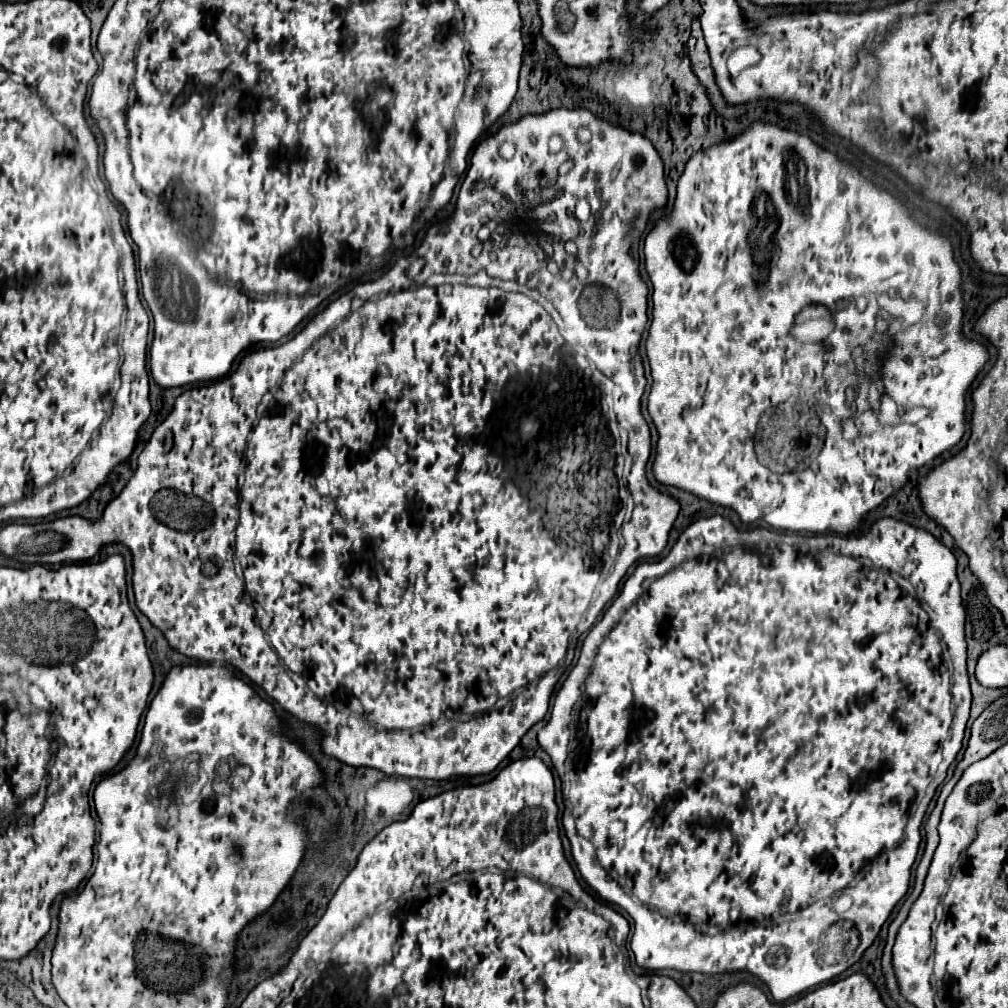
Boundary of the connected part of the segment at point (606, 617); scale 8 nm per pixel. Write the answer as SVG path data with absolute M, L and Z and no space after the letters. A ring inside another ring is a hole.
M711 516L711 518L703 518L703 520L697 520L697 522L693 522L693 524L691 524L691 526L689 526L689 528L687 528L687 530L685 530L685 532L683 532L683 534L681 534L681 536L679 536L679 540L677 540L677 544L675 544L675 546L673 546L673 550L671 550L671 554L669 554L669 556L667 556L667 558L663 558L663 560L659 560L659 562L643 562L643 564L639 564L639 566L637 566L637 568L635 568L635 574L631 574L631 576L629 576L629 578L627 578L627 582L625 582L625 586L623 586L623 590L621 590L621 594L619 594L619 596L617 596L617 598L615 598L615 600L613 600L613 604L611 604L611 606L609 606L609 608L607 608L607 612L605 612L605 614L603 614L603 618L601 618L601 622L597 622L597 624L595 624L595 626L593 626L593 628L591 628L591 632L589 632L589 634L587 634L587 638L585 638L585 642L583 642L583 648L581 648L581 656L579 656L579 660L577 660L577 664L575 664L575 666L573 666L573 670L571 670L571 672L569 672L569 676L567 676L567 680L565 680L565 682L563 682L563 684L561 684L561 690L557 690L557 694L555 694L555 702L553 702L553 712L551 712L551 718L549 718L549 722L547 722L547 724L545 724L545 726L543 726L543 728L541 728L541 730L539 730L539 734L537 734L537 738L539 738L539 744L541 744L541 748L543 748L543 750L545 750L545 752L547 752L547 754L549 754L549 756L551 756L551 760L553 760L553 766L555 766L555 770L556 770L556 772L557 772L557 773L558 773L558 775L559 775L559 777L563 777L563 775L564 775L564 773L565 773L565 767L564 767L564 764L565 764L565 760L567 760L567 757L568 757L568 750L569 750L569 738L571 738L571 734L569 734L569 724L571 724L571 710L573 710L573 706L575 706L575 702L577 702L577 700L579 700L579 698L583 698L583 700L581 700L581 702L579 702L579 704L581 704L581 712L579 712L579 718L577 718L577 720L575 720L575 726L577 726L577 736L575 736L575 740L577 740L577 742L579 742L579 744L581 744L581 754L583 754L583 762L585 762L585 764L583 764L583 762L581 762L581 768L577 768L577 766L575 766L575 772L569 772L569 780L571 780L571 792L569 792L569 800L571 800L571 804L573 804L573 814L563 814L563 828L565 828L565 834L567 834L567 838L569 838L569 842L571 842L571 854L573 854L573 860L575 860L575 862L577 862L577 868L579 868L579 872L581 872L581 876L583 876L583 880L585 880L585 882L587 882L587 884L589 884L589 886L591 886L591 888L593 888L593 890L595 890L595 892L597 892L597 894L599 894L599 896L601 896L601 898L603 898L603 900L607 900L607 902L611 902L611 904L617 904L617 906L621 906L621 908L625 908L625 910L627 910L627 912L629 912L629 916L631 916L631 918L633 918L633 920L635 920L635 934L633 934L633 938L631 938L631 950L633 950L633 954L635 954L635 960L637 960L637 964L639 964L639 966L641 966L641 968L647 968L647 970L663 970L663 968L673 968L673 970L679 970L679 972L703 972L703 974L719 974L719 972L725 972L725 970L749 970L749 972L751 972L751 974L755 974L755 976L757 976L757 978L761 978L761 980L763 980L763 982L765 982L765 984L767 984L767 986L769 986L769 990L771 990L771 994L773 994L773 998L775 998L775 1000L777 1000L777 1002L783 1002L783 1000L787 1000L787 998L793 998L793 996L795 996L795 994L801 994L801 992L805 992L805 990L809 990L809 988L813 988L813 986L819 986L819 984L823 984L823 982L829 982L829 980L833 980L833 978L837 978L837 976L839 976L839 974L841 974L841 972L845 972L845 970L847 970L847 968L849 968L849 966L851 966L851 964L855 964L855 962L857 962L857 960L859 960L859 958L861 958L861 954L863 954L863 952L865 952L865 950L867 950L867 948L869 948L869 946L871 946L871 944L873 944L873 940L875 940L875 938L877 938L877 934L879 934L879 930L881 930L881 926L883 926L883 922L885 922L885 920L887 920L887 918L889 918L889 914L891 914L891 910L893 910L893 908L895 908L895 904L897 904L897 902L899 902L899 900L901 900L901 898L903 898L903 896L905 896L905 892L907 892L907 888L909 888L909 878L911 878L911 866L913 866L913 862L915 862L915 856L917 856L917 850L919 850L919 842L921 842L921 840L922 840L922 836L921 836L921 834L919 834L919 828L921 828L921 825L922 825L922 823L923 823L923 819L924 819L924 816L921 816L921 814L919 814L919 816L917 816L917 814L915 814L915 812L917 812L917 806L919 806L919 802L921 802L921 800L923 800L923 804L925 804L925 800L927 800L927 806L928 806L928 805L929 805L929 803L930 803L930 802L931 802L931 800L932 800L932 798L933 798L933 796L934 796L934 794L935 794L935 792L936 792L936 789L937 789L937 787L938 787L938 785L940 785L940 784L941 784L941 783L942 783L942 782L943 782L943 781L944 781L944 779L945 779L945 777L946 777L946 775L947 775L947 768L949 768L949 764L951 764L951 762L953 762L953 760L955 760L955 756L957 756L957 752L959 752L959 750L961 750L961 746L963 746L963 736L965 736L965 726L967 726L967 720L969 720L969 712L971 712L971 690L969 690L969 676L967 676L967 642L965 642L965 618L967 618L967 614L965 614L965 608L963 608L963 602L961 602L961 588L959 588L959 580L957 580L957 572L955 572L955 564L957 564L957 560L955 560L955 556L953 556L953 552L951 552L951 550L949 550L949 548L945 548L945 546L943 546L943 544L941 544L941 542L939 542L939 540L935 540L935 538L933 538L933 536L931 536L931 534L929 534L929 532L923 532L923 530L921 530L921 528L915 528L915 526L911 526L911 524L907 524L907 522L901 522L901 520L895 520L895 518L881 518L881 520L879 520L879 522L877 522L877 524L873 524L873 528L870 528L870 529L868 529L868 530L867 530L867 531L864 531L864 532L862 532L862 534L861 534L861 535L860 535L860 534L858 534L858 535L851 535L851 536L845 536L845 537L843 537L843 536L839 536L839 535L835 535L835 534L823 534L823 535L825 535L825 550L821 550L821 548L817 548L817 546L813 546L813 548L811 548L811 538L803 538L803 536L789 536L789 534L777 534L777 532L767 532L767 530L755 530L755 532L737 532L737 528L735 528L735 526L733 526L733 524L731 524L731 522L729 522L729 520L725 520L725 518L723 518L723 516ZM893 572L897 572L897 574L901 574L901 576L903 576L903 578L907 578L907 580L909 580L909 582L911 582L911 584L913 584L913 588L915 588L915 594L917 594L917 598L915 598L915 596L911 596L911 594L905 594L905 590L903 590L903 588L901 588L901 586L899 586L899 584L897 584L897 580L895 580L895 578L893 578L893 576L891 576L891 574L893 574ZM919 602L923 602L923 604L927 604L927 606L929 606L929 608L931 608L931 610L933 610L933 616L935 616L935 628L937 628L937 630L935 630L935 628L933 628L933 626L931 626L931 622L929 622L929 614L927 614L927 612L925 612L925 610L923 610L923 608L921 608L921 604L919 604ZM937 632L939 632L939 636L941 636L941 642L943 642L943 646L945 646L945 650L947 650L947 652L949 652L949 656L951 656L951 662L953 662L953 668L955 668L955 672L953 672L953 688L951 688L951 680L949 680L949 672L947 672L947 668L945 668L945 664L943 664L943 650L941 650L941 642L939 642L939 636L937 636ZM611 872L615 872L615 874L619 874L619 876L623 876L623 878L627 878L627 880L629 880L629 882L627 882L627 888L623 888L623 886L621 886L621 884L619 884L619 876L613 876L613 874L611 874ZM839 920L851 920L851 922L853 922L853 926L855 926L855 928L857 928L857 926L861 926L861 940L859 940L859 946L857 946L857 950L855 950L855 952L853 952L853 954L851 954L851 958L849 958L849 960L845 960L845 962L837 962L837 964L827 964L827 962L825 962L825 960L823 960L823 956L821 956L821 952L819 952L819 950L821 950L821 948L819 948L819 939L820 939L820 938L821 938L821 935L822 935L822 934L823 934L823 933L825 933L825 931L826 931L826 928L827 928L827 926L831 926L831 924L833 924L833 922L837 922L837 921L839 921Z

